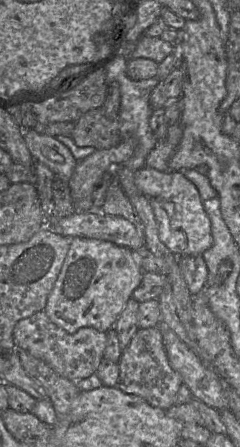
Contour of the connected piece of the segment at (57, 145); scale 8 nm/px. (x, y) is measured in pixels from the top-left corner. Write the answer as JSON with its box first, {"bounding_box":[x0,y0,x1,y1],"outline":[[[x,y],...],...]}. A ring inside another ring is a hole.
{"bounding_box":[23,128,78,182],"outline":[[[33,128],[23,132],[35,162],[45,164],[56,178],[69,182],[78,163],[71,151],[55,137],[41,134]]]}

